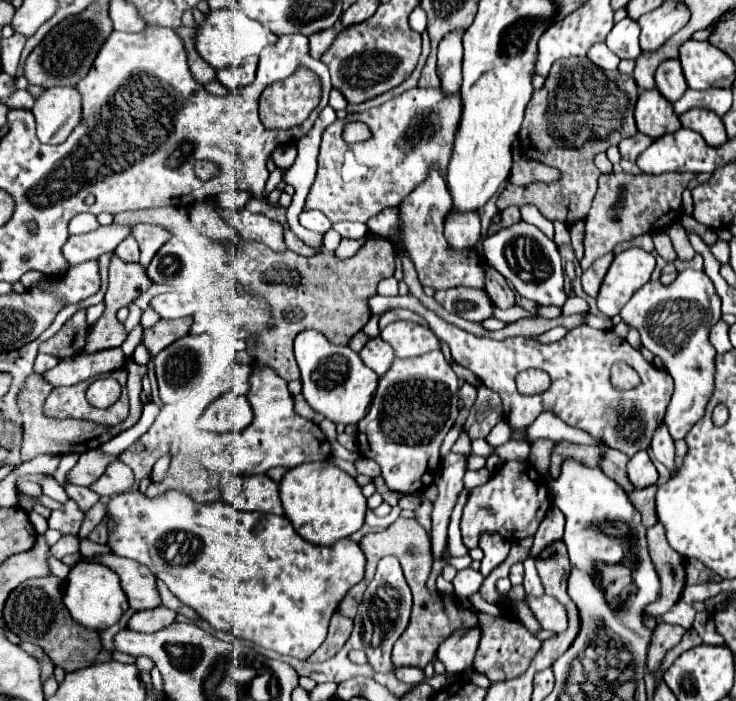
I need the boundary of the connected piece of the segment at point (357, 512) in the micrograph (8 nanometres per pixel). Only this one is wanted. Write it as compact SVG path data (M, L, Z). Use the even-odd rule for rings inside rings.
M332 461L302 463L288 469L280 481L280 499L284 515L290 519L296 533L314 545L332 545L338 539L350 537L362 527L366 515L366 497L360 485Z

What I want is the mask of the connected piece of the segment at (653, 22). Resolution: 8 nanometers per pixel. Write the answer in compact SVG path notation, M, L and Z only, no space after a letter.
M664 1L658 9L642 15L638 19L638 25L642 27L640 35L642 51L654 51L662 47L688 21L690 21L690 9L680 1Z

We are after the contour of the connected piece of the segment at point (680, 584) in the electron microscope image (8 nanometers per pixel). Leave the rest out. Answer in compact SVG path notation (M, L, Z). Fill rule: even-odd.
M656 523L654 527L648 529L648 549L650 549L652 563L658 571L658 577L662 581L662 593L660 593L658 601L648 607L648 615L658 617L658 615L664 615L666 611L670 611L672 605L680 599L680 593L686 583L686 579L684 579L686 559L668 545L662 523Z

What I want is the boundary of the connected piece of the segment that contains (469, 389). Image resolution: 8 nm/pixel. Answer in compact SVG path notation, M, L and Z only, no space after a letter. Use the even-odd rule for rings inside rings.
M464 383L464 385L460 387L460 399L462 399L462 403L464 403L464 409L470 409L470 407L474 405L474 401L476 401L476 387Z

